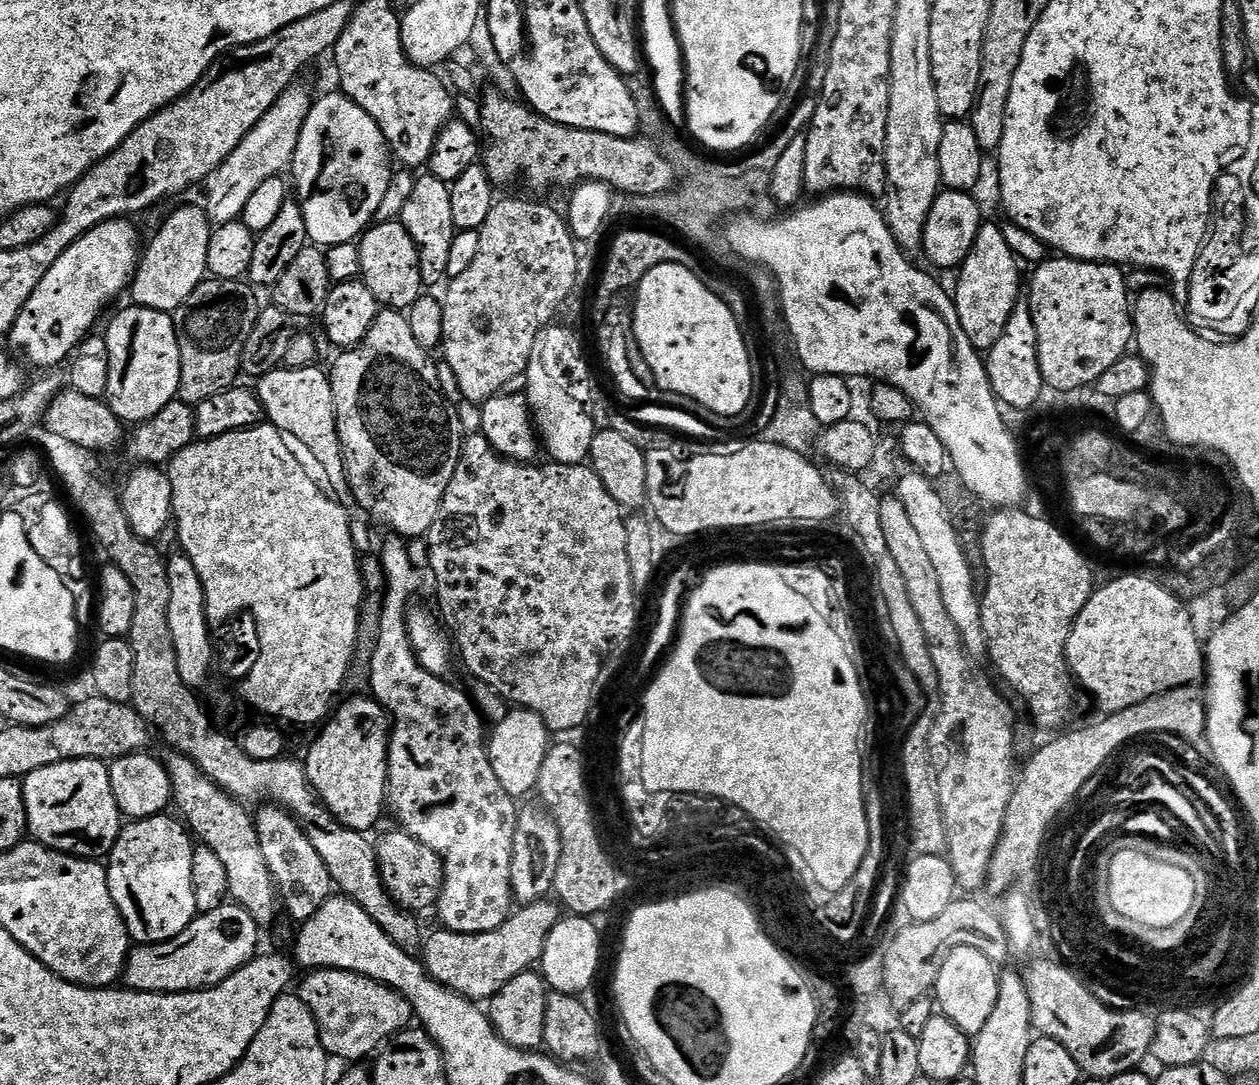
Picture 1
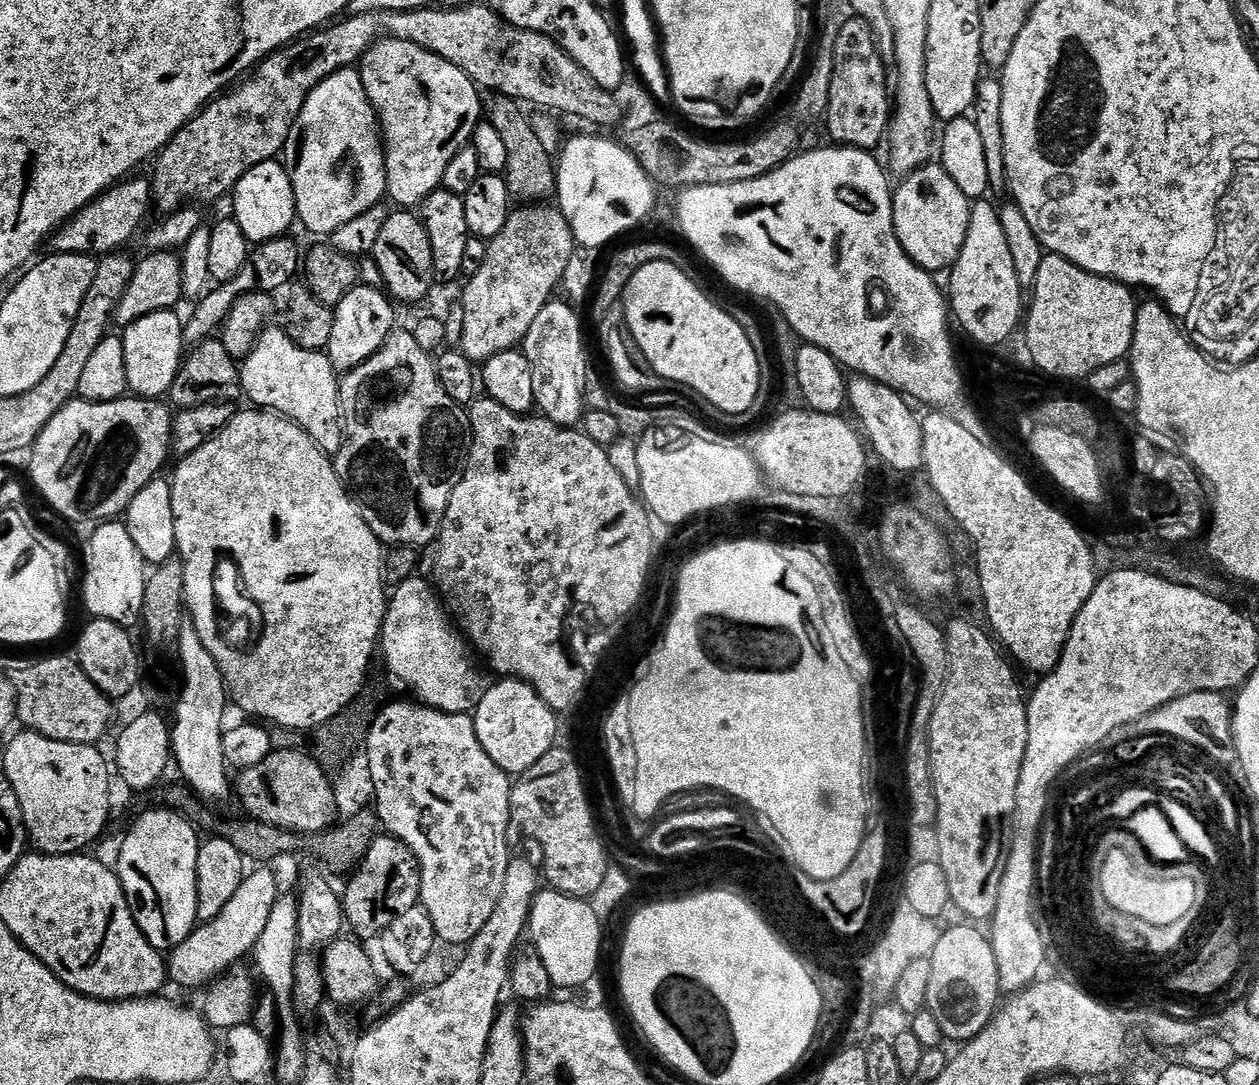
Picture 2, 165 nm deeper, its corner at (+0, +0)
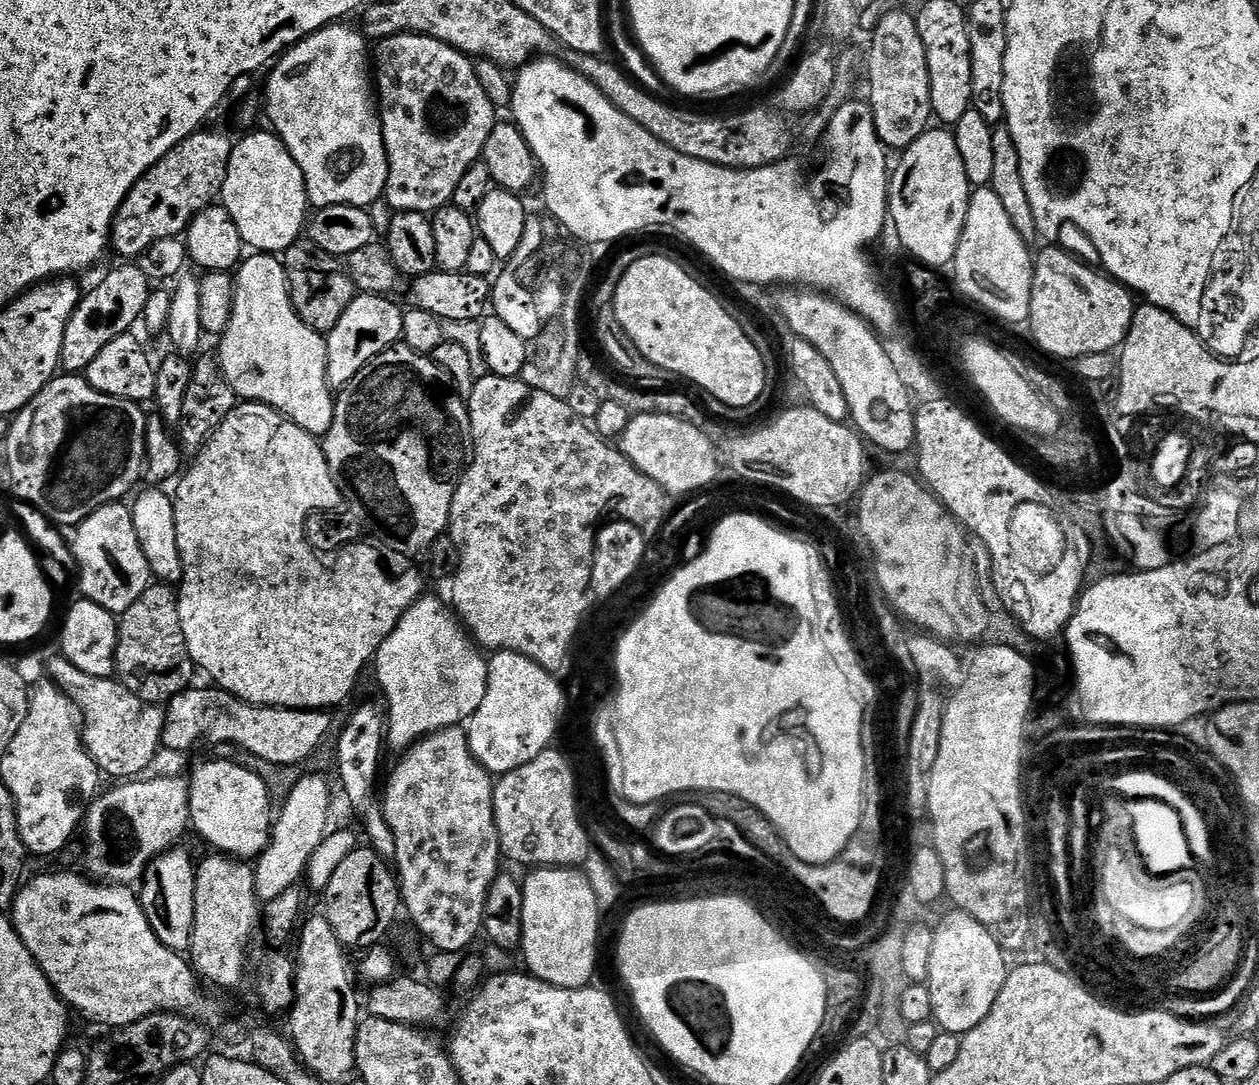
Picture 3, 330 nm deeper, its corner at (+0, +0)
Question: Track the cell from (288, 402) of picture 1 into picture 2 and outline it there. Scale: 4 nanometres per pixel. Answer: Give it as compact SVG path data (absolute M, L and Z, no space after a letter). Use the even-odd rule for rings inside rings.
M269 326L260 333L252 351L240 364L240 386L257 408L267 408L293 420L314 438L322 451L335 454L344 441L344 421L340 418L340 380L323 351L303 349L288 337L285 329Z

